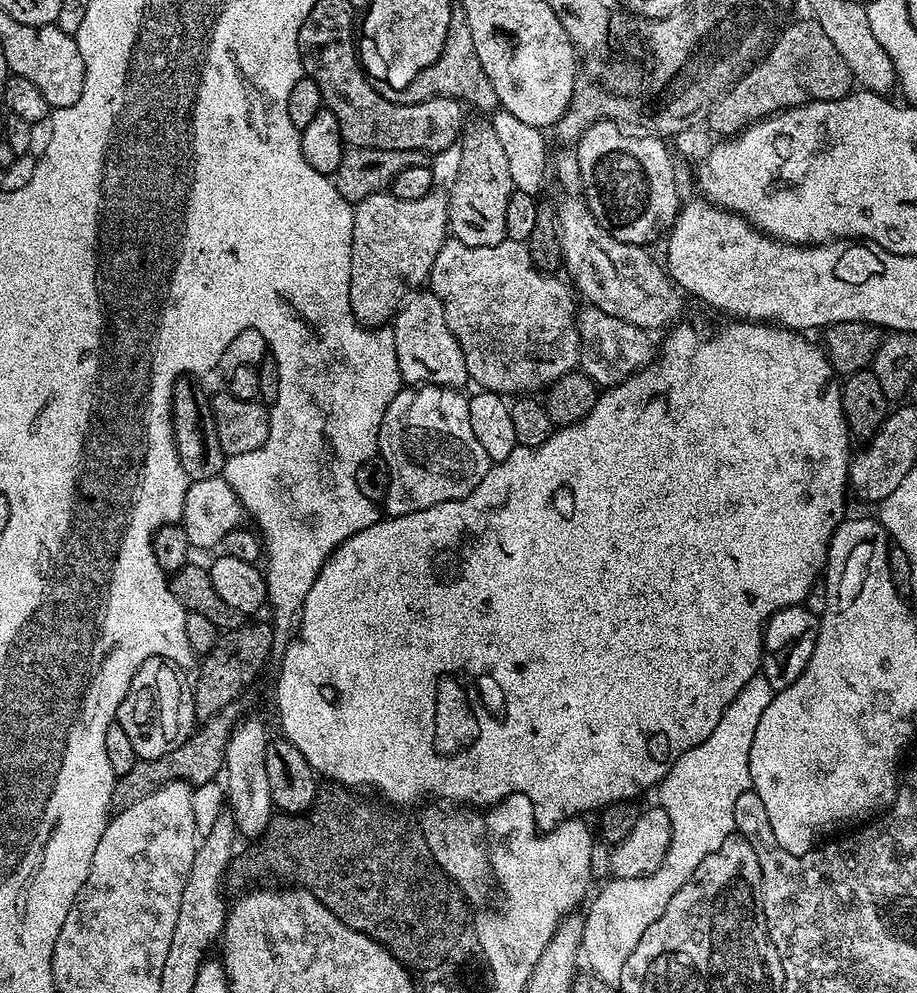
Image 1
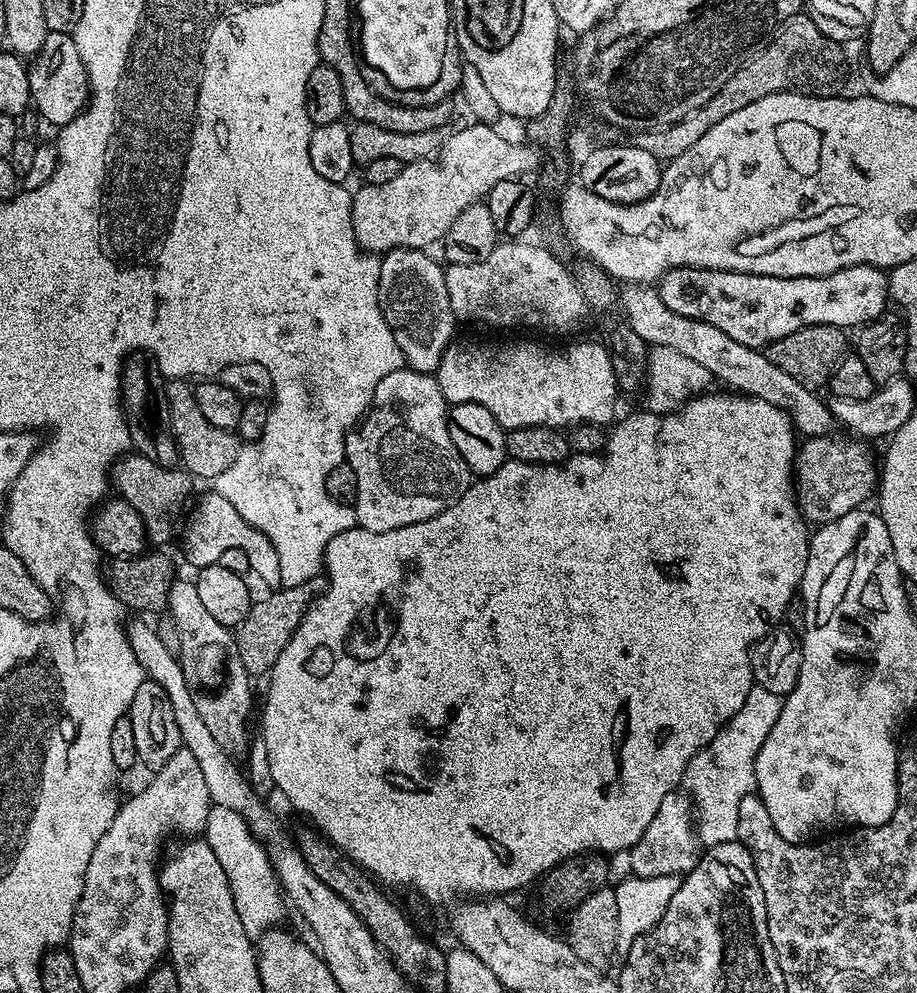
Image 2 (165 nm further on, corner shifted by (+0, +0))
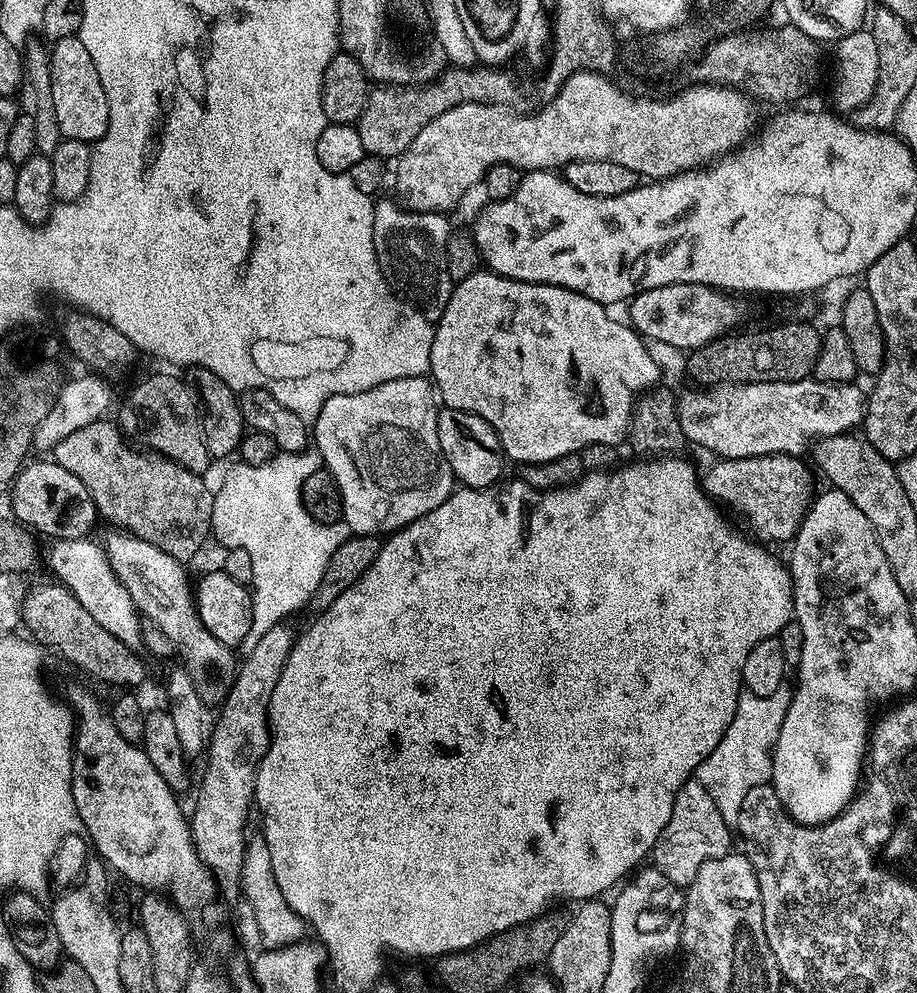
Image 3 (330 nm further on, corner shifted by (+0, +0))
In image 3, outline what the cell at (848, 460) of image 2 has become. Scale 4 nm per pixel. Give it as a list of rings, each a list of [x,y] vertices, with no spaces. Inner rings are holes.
[[[783,454],[751,456],[737,460],[717,459],[712,462],[716,464],[709,466],[705,476],[703,473],[704,495],[715,501],[717,505],[723,506],[729,513],[737,512],[748,523],[747,531],[757,541],[791,541],[814,499],[812,476],[802,461],[800,456]]]

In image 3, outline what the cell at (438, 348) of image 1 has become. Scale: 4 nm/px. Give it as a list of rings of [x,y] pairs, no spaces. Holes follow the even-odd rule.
[[[395,199],[380,200],[373,203],[374,210],[374,250],[376,261],[382,270],[384,279],[407,303],[414,305],[419,312],[433,322],[442,318],[442,310],[446,310],[446,302],[450,302],[454,282],[446,266],[446,246],[450,235],[448,216],[442,212],[411,212],[409,208],[401,206]]]

